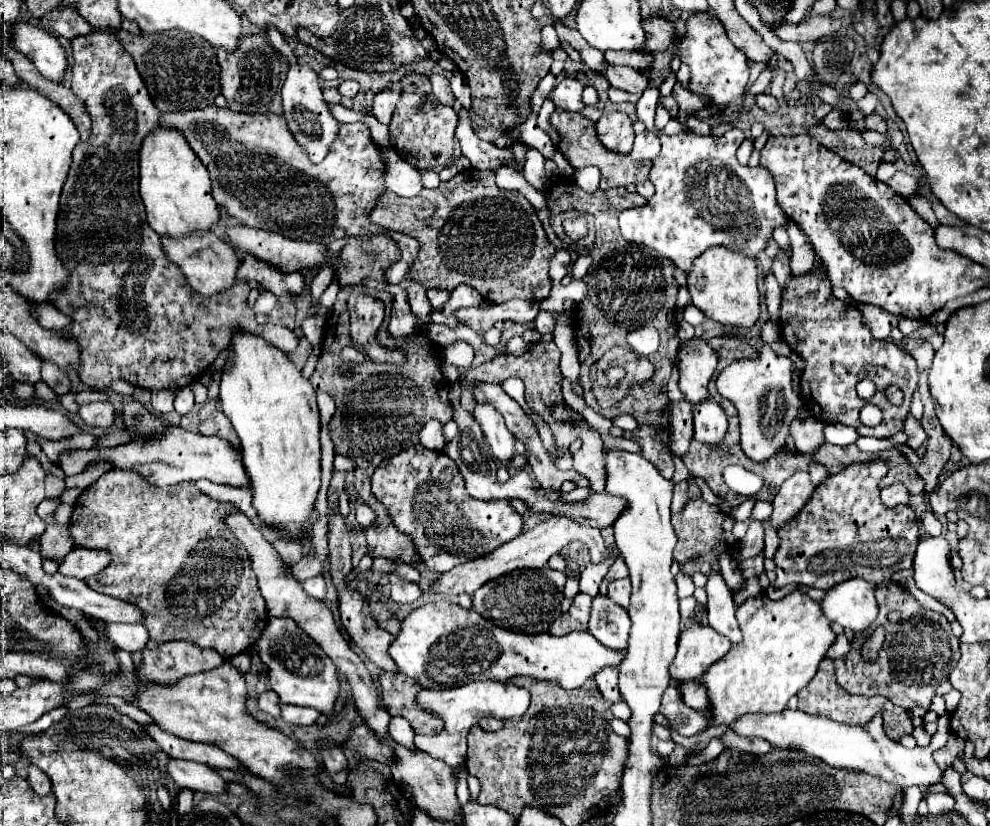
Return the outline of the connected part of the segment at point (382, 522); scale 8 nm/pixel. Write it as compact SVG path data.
M355 478L355 482L359 488L357 496L367 506L371 506L375 510L375 514L379 516L377 528L371 528L365 532L373 558L385 556L385 558L393 558L397 562L407 562L413 566L419 564L421 558L417 554L417 548L413 546L413 540L393 526L393 520L391 520L389 512L385 510L385 506L381 506L381 502L377 502L377 498L373 498L369 478Z

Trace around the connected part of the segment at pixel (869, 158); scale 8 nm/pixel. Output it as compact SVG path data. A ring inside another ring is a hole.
M813 124L809 128L809 136L817 144L837 152L843 160L847 160L851 164L857 164L869 176L875 176L875 170L877 170L877 166L881 162L881 156L885 152L883 146L865 144L863 138L861 138L861 132L859 130L851 130L851 128L829 130L823 124Z

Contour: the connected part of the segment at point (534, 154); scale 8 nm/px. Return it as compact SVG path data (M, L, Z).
M529 148L527 150L527 160L525 160L525 170L523 170L523 176L525 180L537 188L539 192L545 192L547 190L547 176L545 176L545 170L543 170L543 164L545 164L545 158L535 150L535 148Z

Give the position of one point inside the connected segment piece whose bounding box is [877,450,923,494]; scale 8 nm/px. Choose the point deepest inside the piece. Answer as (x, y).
(900, 470)

